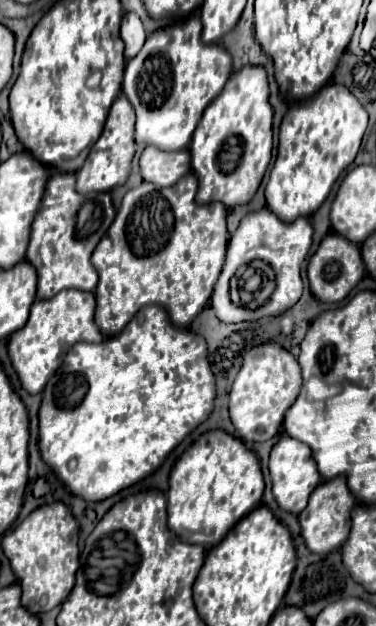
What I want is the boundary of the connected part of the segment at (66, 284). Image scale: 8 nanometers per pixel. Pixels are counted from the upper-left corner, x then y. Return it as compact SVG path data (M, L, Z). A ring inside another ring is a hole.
M55 173L47 181L45 195L31 225L27 261L37 269L37 299L51 299L63 289L93 291L97 287L97 271L91 265L91 253L99 239L107 233L115 219L111 195L81 195L75 189L75 173Z

